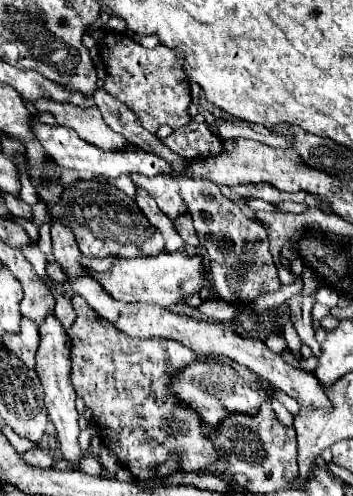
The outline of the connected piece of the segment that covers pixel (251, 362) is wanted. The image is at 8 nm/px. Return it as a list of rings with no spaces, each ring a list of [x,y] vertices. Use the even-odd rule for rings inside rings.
[[[52,215],[50,221],[50,235],[52,235],[52,249],[54,249],[54,257],[58,259],[60,267],[64,269],[64,273],[68,275],[68,285],[70,289],[80,295],[82,299],[86,299],[86,303],[106,321],[110,321],[116,329],[124,331],[130,337],[164,337],[164,339],[174,339],[180,341],[182,345],[190,347],[196,353],[216,353],[216,355],[226,355],[234,361],[238,361],[240,365],[246,365],[248,369],[252,369],[256,375],[260,375],[262,379],[270,381],[274,387],[282,389],[284,393],[288,393],[292,399],[298,401],[298,405],[302,409],[312,407],[312,409],[332,409],[332,403],[328,403],[328,397],[324,393],[324,389],[320,387],[320,383],[316,381],[316,377],[308,371],[296,369],[292,365],[288,365],[282,355],[272,353],[264,341],[254,339],[254,337],[240,337],[238,333],[234,333],[230,327],[222,325],[222,323],[208,323],[208,321],[200,321],[200,319],[190,319],[190,317],[182,317],[172,313],[170,309],[160,309],[158,305],[124,305],[112,297],[108,297],[108,293],[104,293],[104,289],[86,273],[82,273],[82,267],[78,265],[80,259],[80,249],[76,245],[76,237],[72,233],[70,227],[66,227],[56,215]]]

